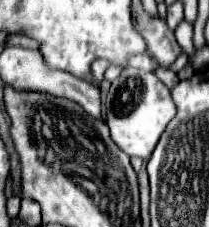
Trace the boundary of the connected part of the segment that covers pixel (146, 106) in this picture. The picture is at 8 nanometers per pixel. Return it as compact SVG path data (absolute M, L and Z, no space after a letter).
M125 68L121 76L111 82L105 110L107 110L105 122L111 130L111 138L115 140L115 144L125 154L139 156L139 158L151 156L165 126L177 114L169 88L161 80L157 80L155 72L143 72L137 68Z

